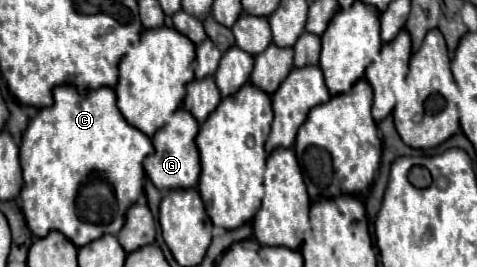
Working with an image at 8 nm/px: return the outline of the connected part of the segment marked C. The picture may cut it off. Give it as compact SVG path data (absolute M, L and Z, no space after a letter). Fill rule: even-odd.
M57 86L53 90L53 106L39 110L29 122L21 142L21 168L25 180L21 190L21 210L29 230L37 238L57 230L77 248L105 234L117 234L125 224L125 212L143 192L143 158L149 154L151 140L141 130L127 124L115 106L115 92L111 88L97 88L87 96L81 96L73 86Z

